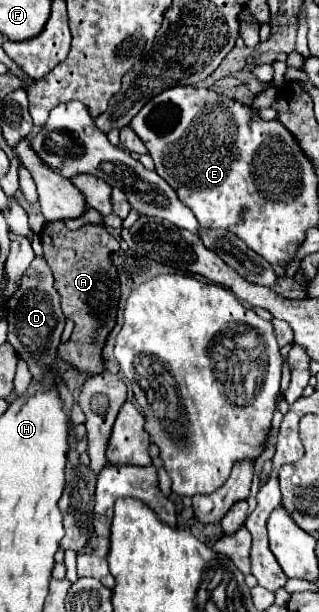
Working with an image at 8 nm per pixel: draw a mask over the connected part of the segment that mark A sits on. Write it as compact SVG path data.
M62 221L46 223L40 233L44 259L50 265L56 291L62 295L62 311L66 319L74 321L74 331L70 341L58 347L58 355L72 365L78 373L96 375L106 371L102 349L106 345L108 333L116 325L118 301L120 301L120 281L118 271L112 263L112 253L120 249L120 243L104 229L104 225L84 225L78 231L66 229Z

